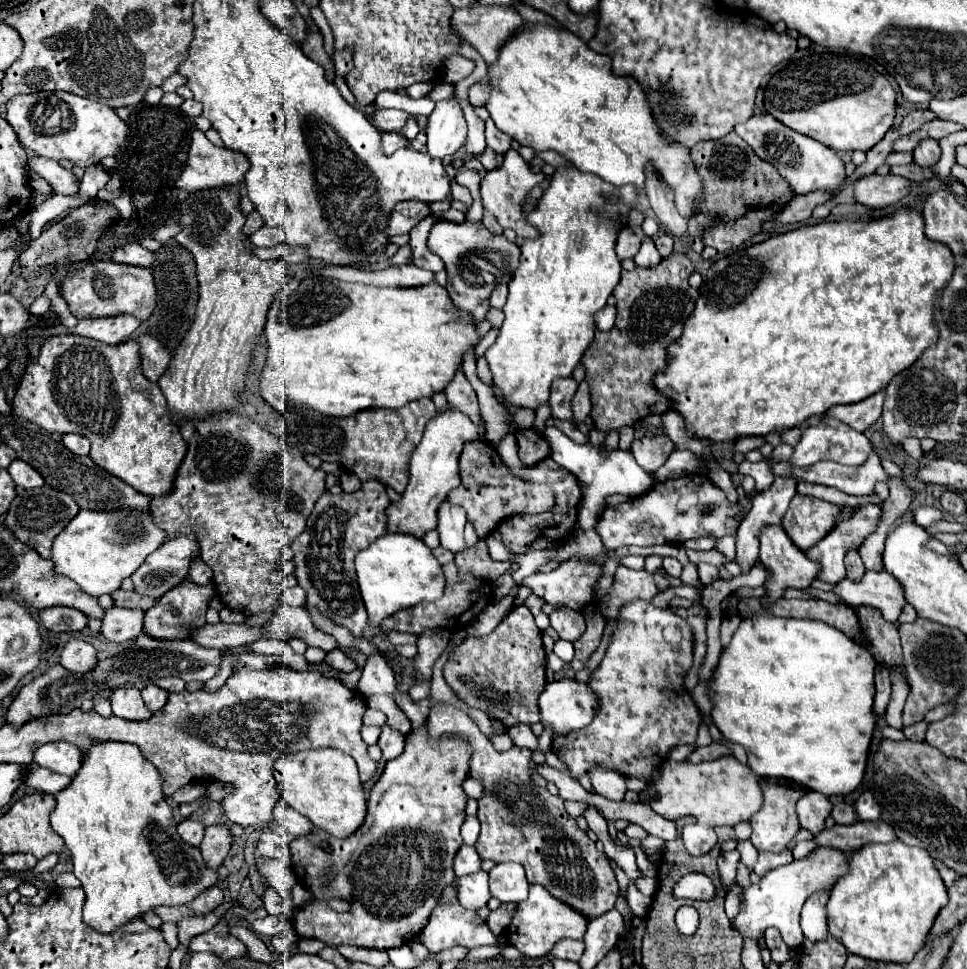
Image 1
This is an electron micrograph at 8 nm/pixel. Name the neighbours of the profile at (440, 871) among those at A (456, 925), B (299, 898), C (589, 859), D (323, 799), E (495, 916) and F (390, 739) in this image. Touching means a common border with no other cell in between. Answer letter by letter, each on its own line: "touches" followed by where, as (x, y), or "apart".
A: touches (435, 906)
B: touches (307, 889)
C: touches (453, 738)
D: touches (348, 835)
E: apart
F: touches (401, 752)

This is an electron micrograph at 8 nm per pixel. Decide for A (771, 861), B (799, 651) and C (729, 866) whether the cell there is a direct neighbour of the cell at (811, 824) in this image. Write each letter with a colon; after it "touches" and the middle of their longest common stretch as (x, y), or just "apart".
A: apart
B: touches (820, 792)
C: apart

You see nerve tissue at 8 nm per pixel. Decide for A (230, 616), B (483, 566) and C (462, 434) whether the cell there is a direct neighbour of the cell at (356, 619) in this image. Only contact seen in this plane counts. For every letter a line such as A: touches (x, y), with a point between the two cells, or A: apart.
A: apart
B: apart
C: touches (387, 516)

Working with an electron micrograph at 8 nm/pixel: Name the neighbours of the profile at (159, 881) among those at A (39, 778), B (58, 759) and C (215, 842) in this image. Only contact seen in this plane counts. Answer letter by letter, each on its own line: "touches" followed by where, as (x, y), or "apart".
A: touches (64, 787)
B: touches (80, 762)
C: touches (203, 862)

